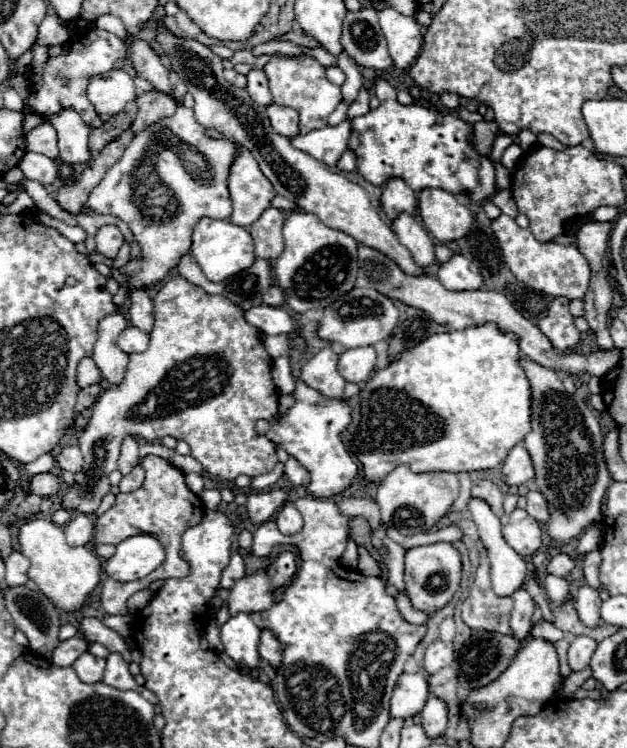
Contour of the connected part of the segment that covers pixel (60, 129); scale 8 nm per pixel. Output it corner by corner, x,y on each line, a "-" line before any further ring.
64,110
62,114
48,118
48,122
58,132
60,158
68,164
86,166
90,162
90,150
88,150
90,128
82,122
82,118
74,110

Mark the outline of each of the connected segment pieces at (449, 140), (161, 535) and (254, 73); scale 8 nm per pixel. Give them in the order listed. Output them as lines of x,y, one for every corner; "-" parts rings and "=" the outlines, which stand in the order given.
376,80
376,98
380,100
380,106
376,110
370,110
366,116
352,120
352,132
348,140
348,148
356,156
358,172
374,186
386,184
390,176
398,176
410,184
416,192
424,188
444,188
452,194
464,196
470,202
484,204
490,202
494,194
498,194
496,186
496,166
488,154
476,152
472,138
474,138
474,126
464,122
456,112
440,112
432,110
420,104
402,106
396,100
396,90
386,80
=
146,456
142,460
142,468
146,470
144,484
130,494
118,494
116,504
104,512
96,520
94,532
94,546
98,544
116,544
136,534
150,534
160,540
166,550
166,564
152,574
152,582
166,580
166,578
182,578
188,574
186,562
180,558
180,544
182,534
186,528
196,526
204,518
204,504
202,500
186,486
184,472
178,470
168,458
160,456
=
250,70
246,90
248,90
250,98
252,98
256,104
260,104
260,106
274,104
274,98
270,96
270,86
268,86
268,80
266,80
264,70

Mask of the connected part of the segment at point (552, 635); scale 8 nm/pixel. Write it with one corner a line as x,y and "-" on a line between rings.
540,620
534,624
532,628
532,636
538,636
538,638
546,638
550,642
556,642
556,640
562,640
564,634
562,630
558,630
552,622
546,622
546,620

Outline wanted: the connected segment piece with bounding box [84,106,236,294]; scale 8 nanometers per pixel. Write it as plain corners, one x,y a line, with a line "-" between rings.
178,106
174,116
152,124
150,128
138,132
138,136
132,136
132,140
124,148
122,158
106,172
102,182
92,190
84,208
84,212
118,216
122,222
128,224
136,244
140,246
140,258
130,258
126,266
112,272
114,280
120,284
120,288
126,290
126,294
130,294
134,288
154,288
168,276
170,270
178,266
178,262
184,256
190,254
190,236
194,224
200,218
230,218
232,202
228,194
228,170
234,156
234,142
206,138
204,126
198,124
198,120
194,118
194,110
184,106

